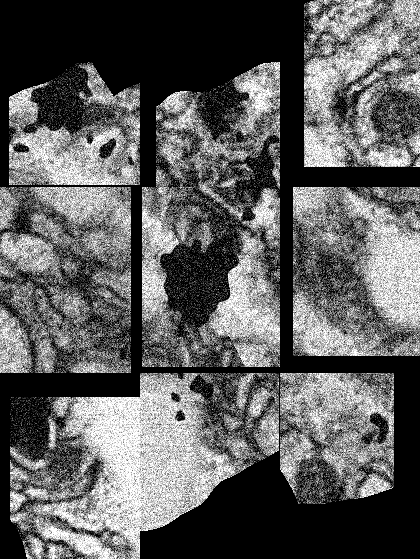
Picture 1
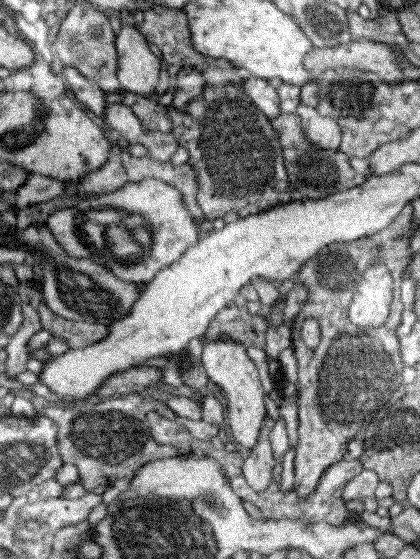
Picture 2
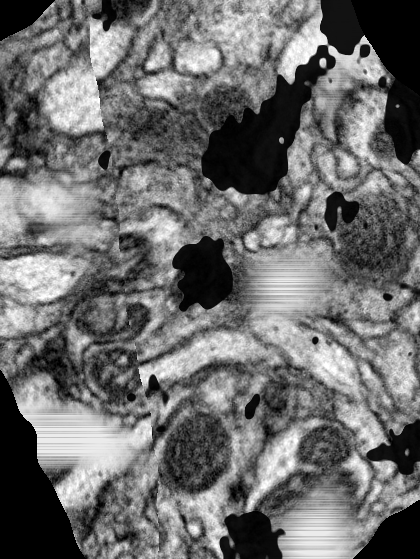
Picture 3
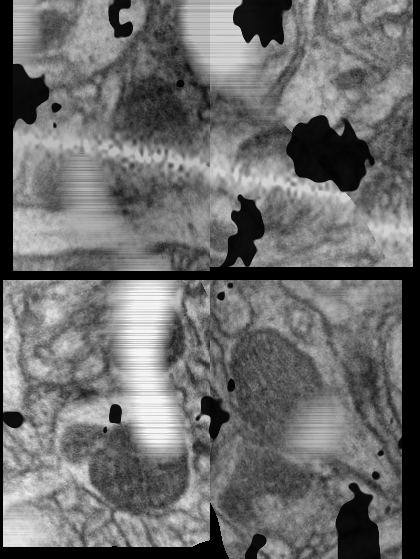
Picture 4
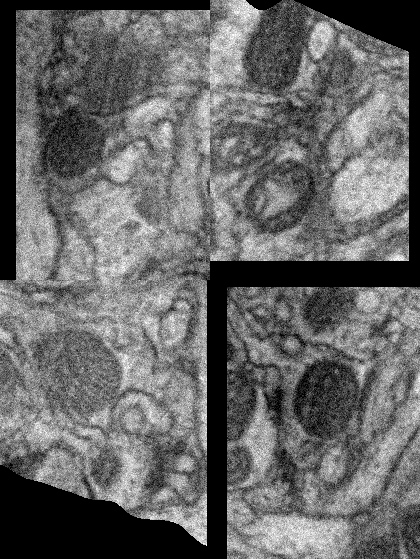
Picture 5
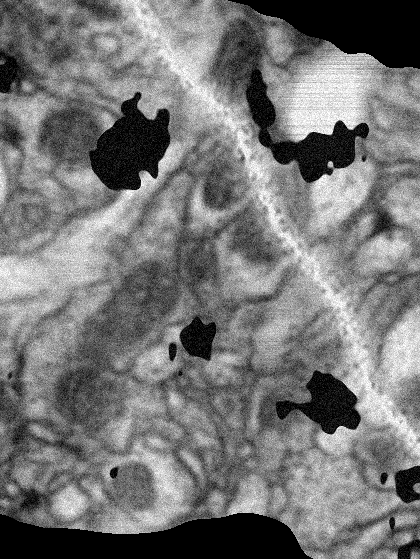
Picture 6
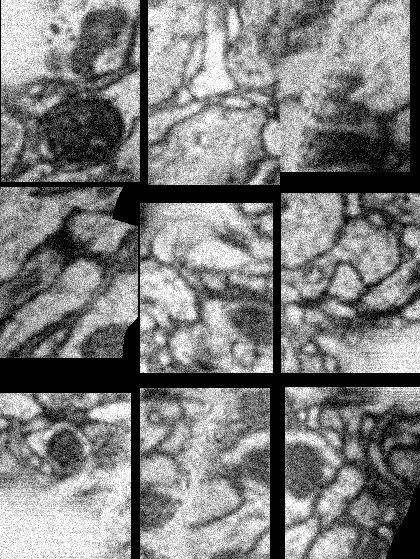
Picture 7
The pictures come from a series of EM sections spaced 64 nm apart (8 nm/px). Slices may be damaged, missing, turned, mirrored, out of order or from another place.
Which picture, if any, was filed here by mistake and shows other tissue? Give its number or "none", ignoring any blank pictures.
7

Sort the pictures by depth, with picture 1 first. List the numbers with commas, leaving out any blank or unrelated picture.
1, 6, 3, 5, 4, 2

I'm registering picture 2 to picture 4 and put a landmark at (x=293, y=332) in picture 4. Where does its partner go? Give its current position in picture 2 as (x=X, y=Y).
(x=318, y=345)

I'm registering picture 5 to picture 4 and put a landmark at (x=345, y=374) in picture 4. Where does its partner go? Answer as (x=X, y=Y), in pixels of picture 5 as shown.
(x=85, y=311)

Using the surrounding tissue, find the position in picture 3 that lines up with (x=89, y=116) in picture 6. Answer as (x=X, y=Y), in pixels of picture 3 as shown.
(x=169, y=463)

